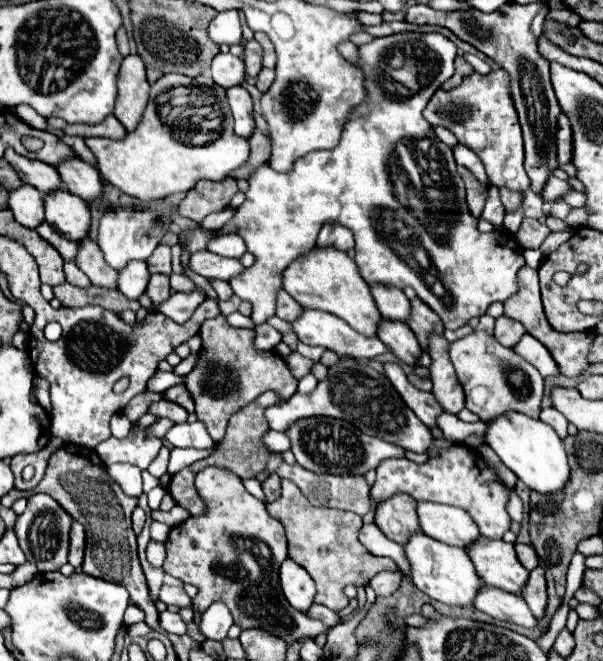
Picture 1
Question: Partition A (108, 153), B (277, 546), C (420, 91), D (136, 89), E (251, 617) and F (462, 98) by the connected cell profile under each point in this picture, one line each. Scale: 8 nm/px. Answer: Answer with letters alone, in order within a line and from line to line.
A
B E
C
D
F

